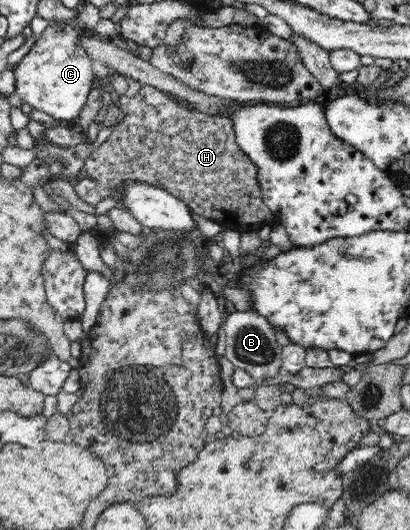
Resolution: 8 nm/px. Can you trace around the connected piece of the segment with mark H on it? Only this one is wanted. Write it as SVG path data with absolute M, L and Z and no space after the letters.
M143 85L125 110L123 119L114 125L107 139L85 160L81 179L73 182L77 195L86 204L94 207L108 197L119 199L119 187L123 181L132 180L163 188L183 200L190 210L228 229L255 232L260 225L271 225L270 222L275 221L262 198L258 167L236 143L234 123L230 117L212 116L185 107L152 85Z

